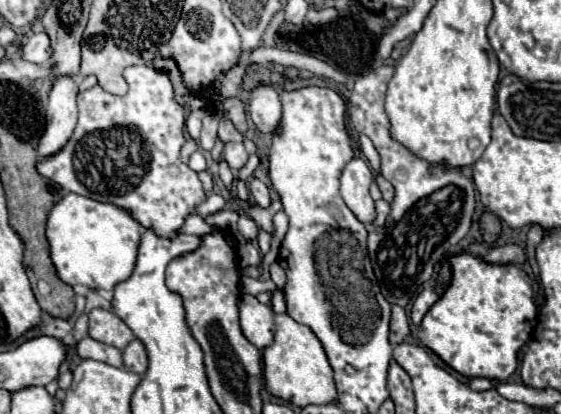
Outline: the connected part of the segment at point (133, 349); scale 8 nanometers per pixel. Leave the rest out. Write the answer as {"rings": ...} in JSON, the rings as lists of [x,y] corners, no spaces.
{"rings":[[[139,339],[131,341],[123,349],[123,365],[127,371],[133,371],[137,375],[143,375],[147,371],[147,353],[145,353],[145,347]]]}

